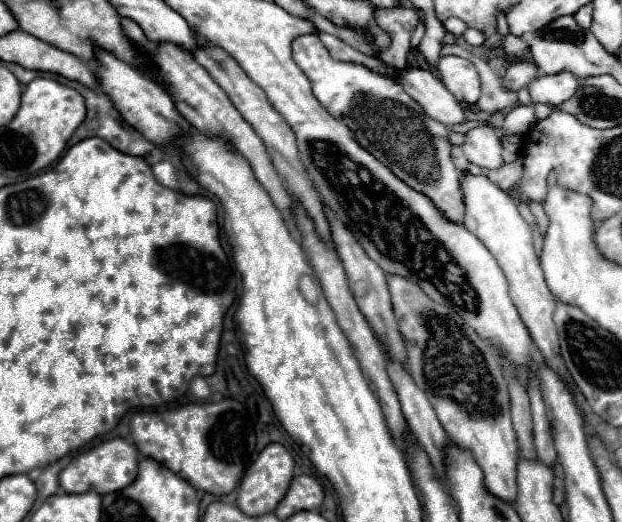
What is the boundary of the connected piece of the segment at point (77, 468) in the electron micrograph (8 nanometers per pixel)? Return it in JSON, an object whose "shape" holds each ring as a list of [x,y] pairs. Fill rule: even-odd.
{"shape":[[[123,438],[107,440],[87,452],[77,454],[71,464],[59,474],[59,484],[65,492],[117,492],[119,488],[127,488],[137,476],[137,464],[139,464],[139,452],[133,444],[129,444]]]}

